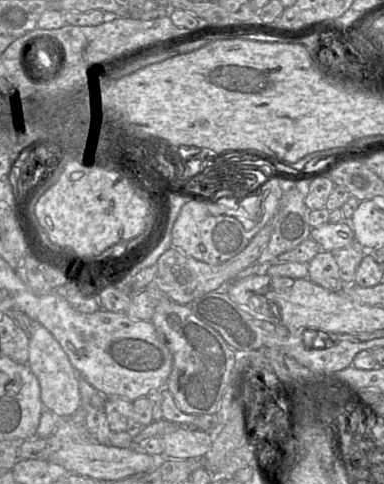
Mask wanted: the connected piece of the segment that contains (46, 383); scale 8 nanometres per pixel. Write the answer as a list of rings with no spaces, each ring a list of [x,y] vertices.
[[[33,321],[33,334],[29,340],[30,370],[37,377],[44,409],[58,418],[71,418],[80,408],[78,373],[53,335],[41,324]]]

